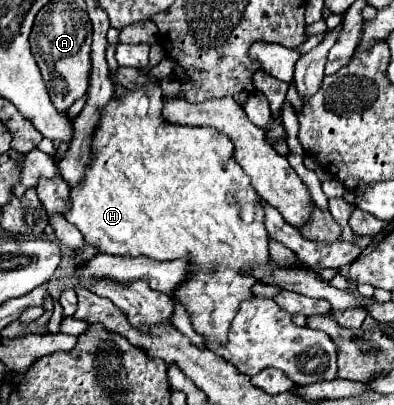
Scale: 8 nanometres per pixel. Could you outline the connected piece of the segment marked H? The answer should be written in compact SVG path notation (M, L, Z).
M148 84L142 86L140 90L134 92L126 92L124 98L110 100L106 108L102 108L102 118L98 122L98 128L94 132L94 142L92 142L92 150L94 150L94 158L86 170L86 178L70 190L70 200L72 200L72 210L66 214L66 220L74 226L78 226L78 230L84 234L86 242L92 242L100 254L122 254L122 256L148 256L152 260L172 260L172 258L186 258L188 262L188 274L186 274L186 282L180 284L170 298L176 304L182 304L188 310L188 316L192 320L194 330L206 338L206 340L214 340L214 342L224 342L224 338L228 336L228 326L232 322L232 318L238 314L240 310L240 302L246 302L248 298L252 298L252 286L258 284L260 280L252 278L252 266L260 266L260 264L268 264L270 262L270 254L268 254L268 232L264 228L264 210L258 202L258 194L252 188L248 176L244 174L244 170L238 166L236 158L234 158L234 144L230 142L230 138L226 134L220 134L216 128L190 128L190 126L174 126L168 124L162 114L162 90L158 84Z

